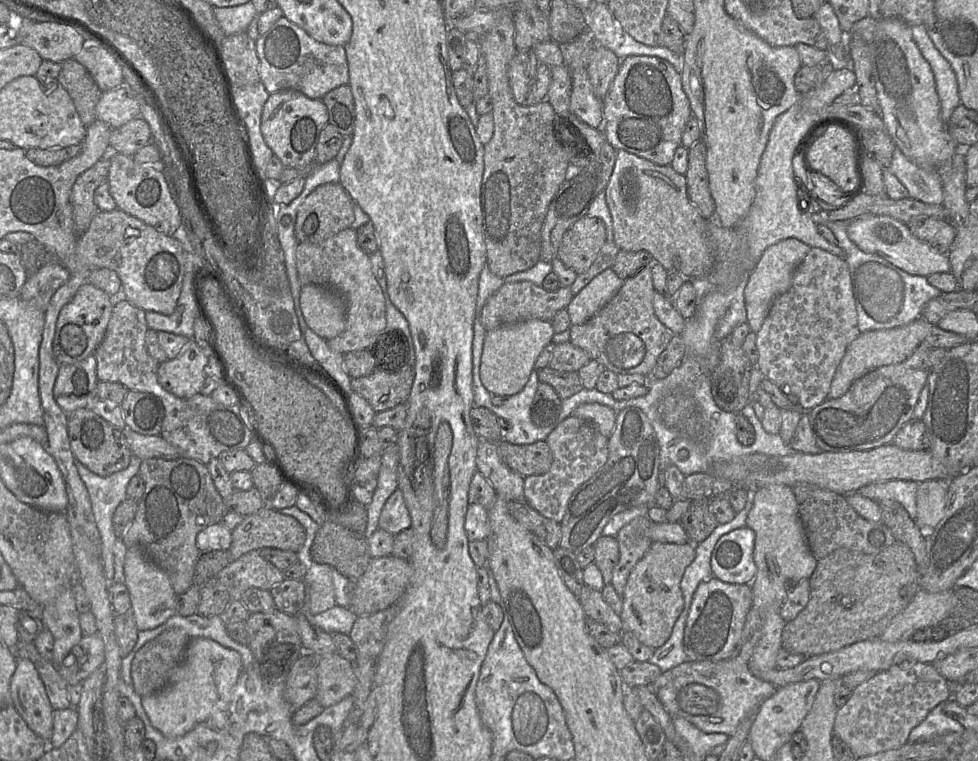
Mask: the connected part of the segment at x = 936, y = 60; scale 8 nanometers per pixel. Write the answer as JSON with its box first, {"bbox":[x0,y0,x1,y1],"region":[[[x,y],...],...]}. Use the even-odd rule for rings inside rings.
{"bbox":[911,23,961,124],"region":[[[924,23],[911,26],[911,31],[921,54],[933,71],[940,100],[941,119],[947,124],[955,108],[961,104],[956,75],[950,63],[934,46]]]}

